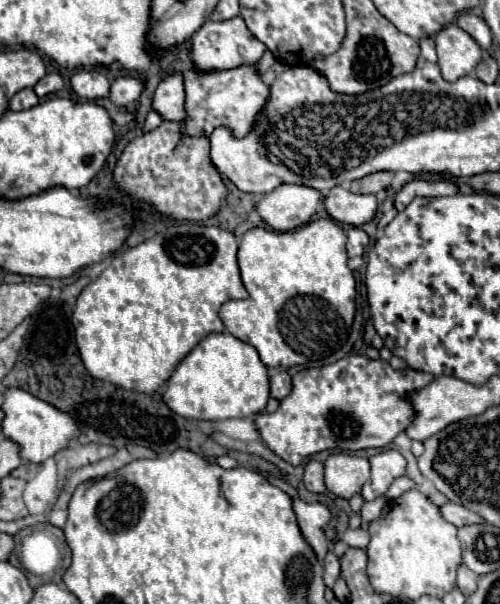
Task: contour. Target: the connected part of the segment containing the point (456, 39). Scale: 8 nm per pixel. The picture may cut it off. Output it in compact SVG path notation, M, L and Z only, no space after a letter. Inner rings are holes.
M453 23L437 33L435 43L445 81L457 81L463 75L469 75L483 55L483 49L475 43L475 39Z

